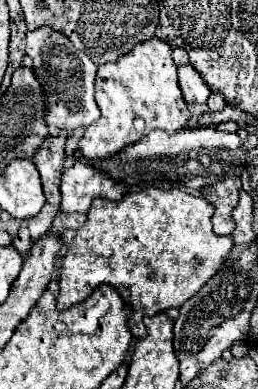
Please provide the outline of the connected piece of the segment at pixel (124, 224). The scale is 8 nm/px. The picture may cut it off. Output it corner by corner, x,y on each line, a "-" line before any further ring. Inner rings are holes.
147,187
139,193
129,193
119,201
95,199
91,211
87,213
87,223
77,231
69,251
63,257
57,307
69,309
71,305
85,301
101,283
109,283
121,293
125,303
131,305
133,315
129,319
129,329
137,339
141,339
145,333
145,315
153,317
169,307
181,307
223,267
223,263
227,263
229,253
233,251
233,237
217,235
213,231
213,213
215,207
205,197
191,195
181,189

